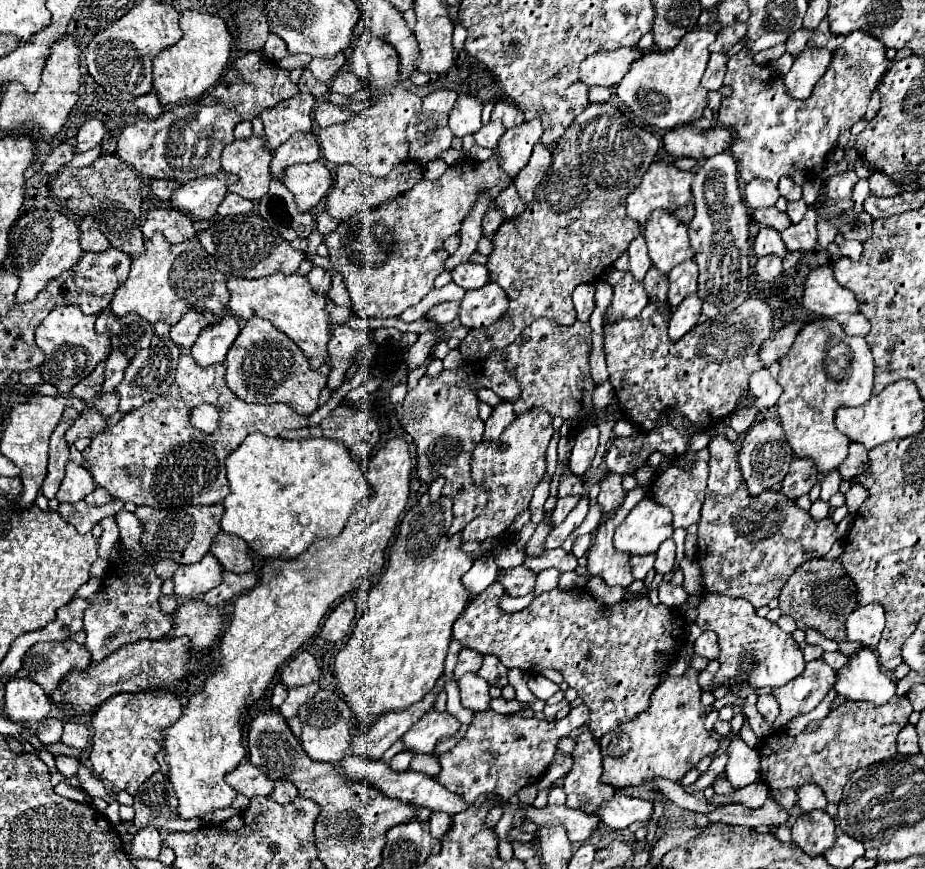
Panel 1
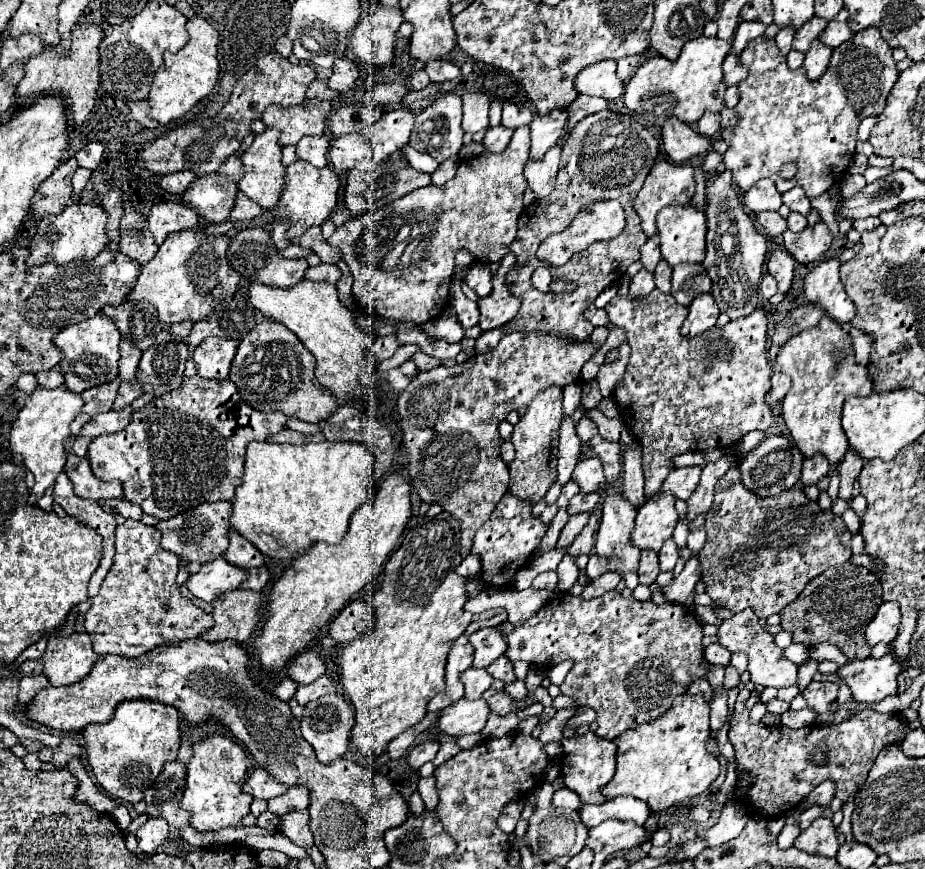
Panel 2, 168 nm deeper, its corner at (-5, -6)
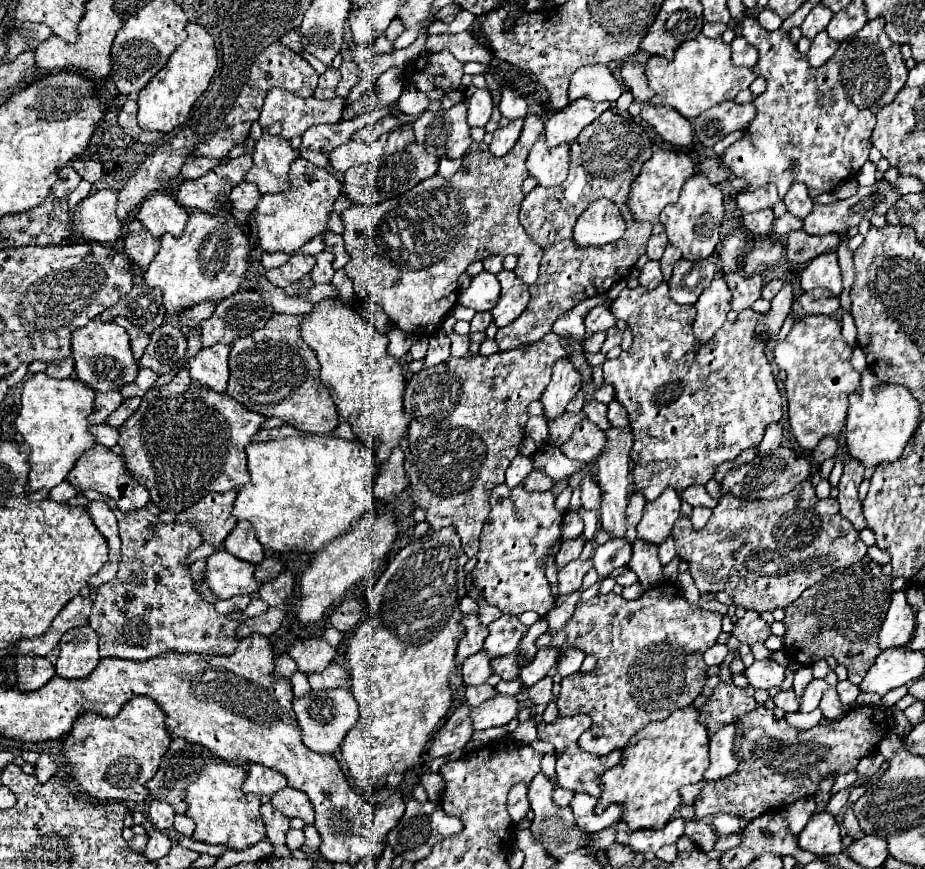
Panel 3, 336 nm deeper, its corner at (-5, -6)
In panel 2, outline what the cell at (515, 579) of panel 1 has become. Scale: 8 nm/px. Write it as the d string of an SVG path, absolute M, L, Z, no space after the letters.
M556 570L542 572L532 582L532 588L544 588L544 590L550 590L550 592L556 592L556 586L558 586L558 574L556 574Z

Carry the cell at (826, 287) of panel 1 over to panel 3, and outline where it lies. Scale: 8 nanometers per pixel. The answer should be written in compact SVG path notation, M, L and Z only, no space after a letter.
M834 252L812 260L800 278L804 292L810 292L814 288L826 288L836 298L840 298L842 294L842 274L838 266L838 256Z

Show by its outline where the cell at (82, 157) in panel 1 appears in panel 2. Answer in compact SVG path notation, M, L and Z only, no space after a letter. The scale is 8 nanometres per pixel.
M78 168L76 170L76 174L74 174L74 178L72 178L72 184L74 184L74 194L76 196L80 196L80 192L84 190L84 186L86 186L86 182L90 180L90 170L84 170L84 168Z

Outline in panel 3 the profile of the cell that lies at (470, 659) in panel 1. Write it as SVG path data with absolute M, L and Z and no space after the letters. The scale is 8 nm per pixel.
M500 616L498 620L488 624L488 638L484 640L484 652L488 658L498 658L514 652L518 648L518 640L524 636L526 626L518 622L516 616Z

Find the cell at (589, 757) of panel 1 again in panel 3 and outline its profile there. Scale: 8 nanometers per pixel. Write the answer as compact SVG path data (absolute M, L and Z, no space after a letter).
M558 716L554 722L546 724L546 722L540 722L538 724L538 738L544 740L544 742L552 742L554 748L556 748L556 756L558 756L558 762L556 762L556 780L562 788L566 790L572 790L572 792L586 792L594 798L600 798L600 776L616 766L622 758L622 750L614 750L606 756L594 756L594 754L588 754L584 752L580 746L578 746L578 736L590 728L590 720L588 716L570 716L570 718L564 718L564 716Z

